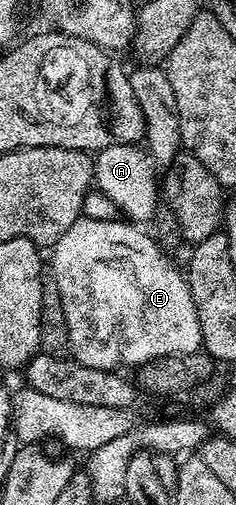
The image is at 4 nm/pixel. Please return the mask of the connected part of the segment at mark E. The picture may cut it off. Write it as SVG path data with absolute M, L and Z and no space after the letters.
M80 217L50 248L51 263L49 259L49 274L57 281L57 293L61 297L61 305L65 313L65 325L67 326L67 345L70 358L76 359L81 365L89 369L101 369L102 371L118 372L119 367L142 368L144 363L151 363L161 357L173 357L174 355L188 355L200 350L203 346L201 341L201 325L197 321L197 309L193 305L191 290L187 284L184 272L179 271L163 256L163 251L142 231L142 226L131 221L117 219L87 219Z

